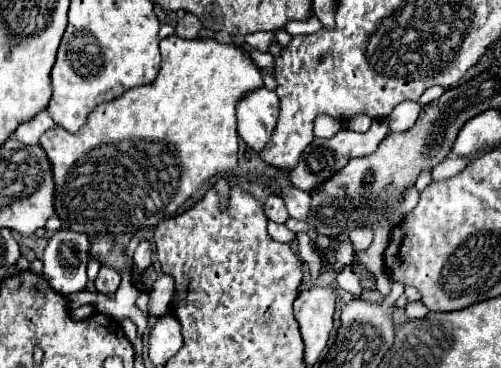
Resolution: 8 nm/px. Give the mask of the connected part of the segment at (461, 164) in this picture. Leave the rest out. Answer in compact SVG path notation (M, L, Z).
M444 159L440 165L436 165L432 169L432 181L444 181L444 179L450 179L454 177L456 173L460 173L464 167L466 167L468 159Z

